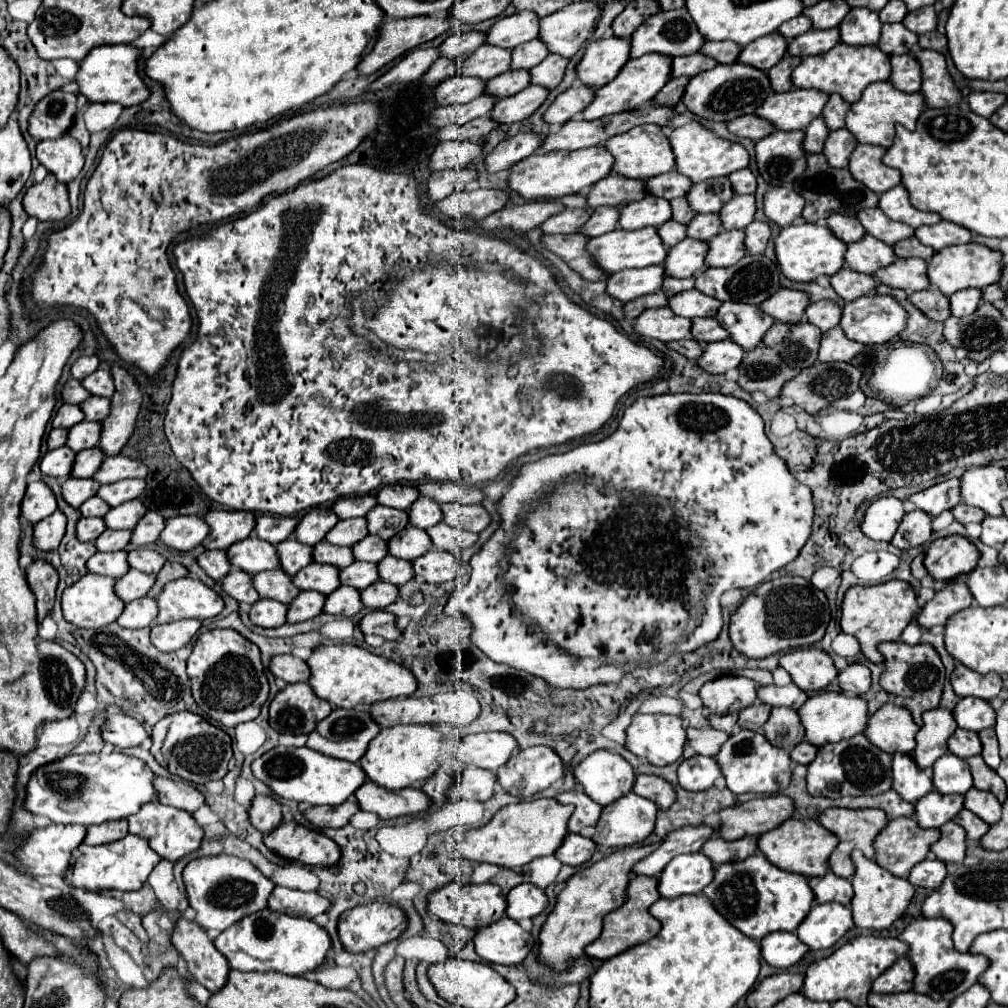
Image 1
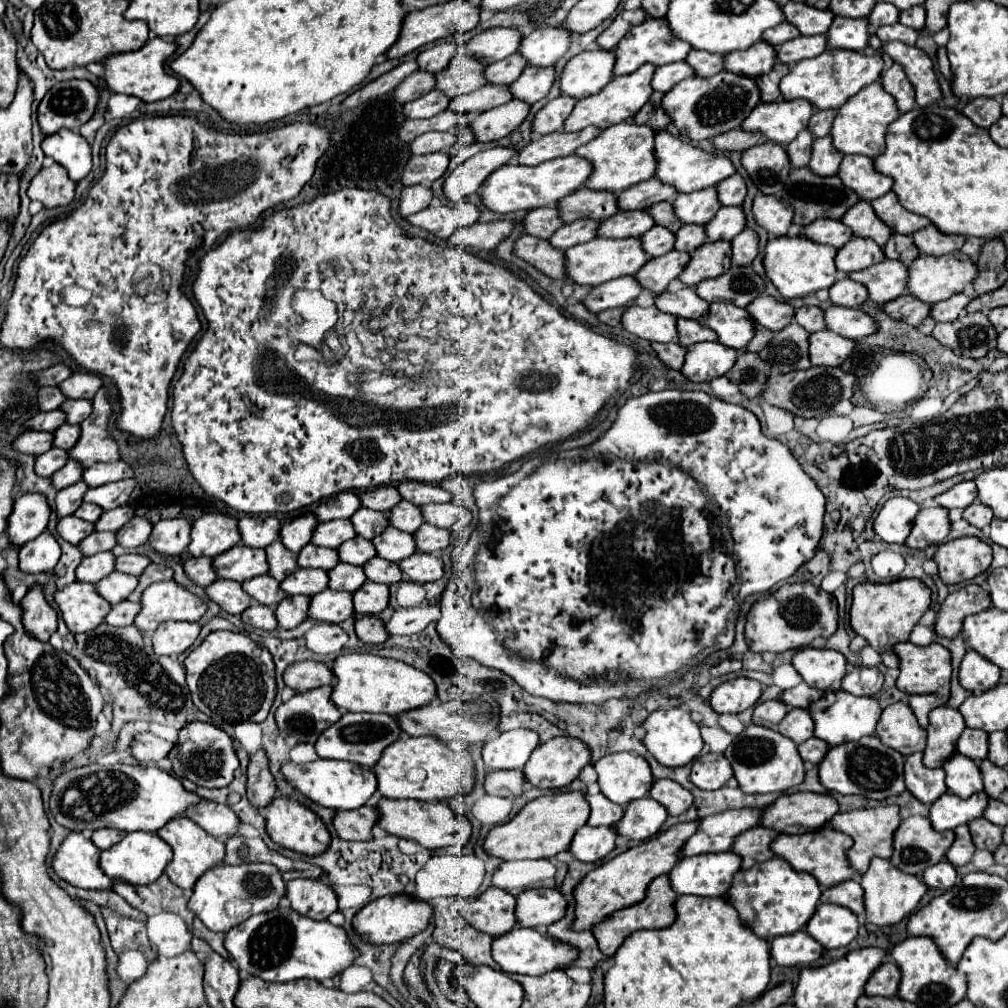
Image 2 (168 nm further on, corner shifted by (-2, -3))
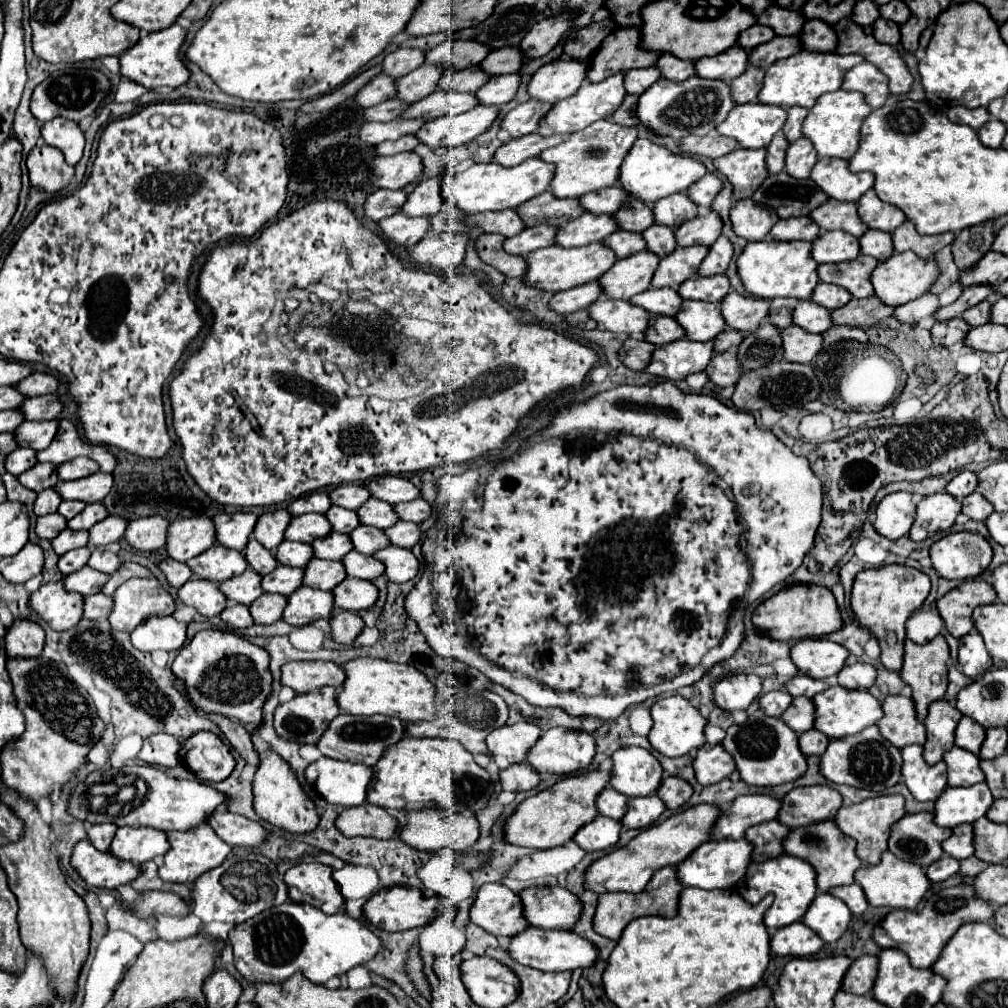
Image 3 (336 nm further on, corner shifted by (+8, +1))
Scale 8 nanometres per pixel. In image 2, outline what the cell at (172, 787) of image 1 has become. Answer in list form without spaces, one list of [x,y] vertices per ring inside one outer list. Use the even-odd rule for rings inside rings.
[[[203,801],[187,811],[187,817],[193,819],[197,825],[201,825],[209,835],[215,835],[219,839],[233,837],[239,833],[241,821],[239,817],[227,807],[213,801]]]

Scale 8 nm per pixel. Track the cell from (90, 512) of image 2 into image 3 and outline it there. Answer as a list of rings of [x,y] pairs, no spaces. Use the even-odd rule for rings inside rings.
[[[63,501],[57,511],[59,511],[65,519],[73,519],[73,517],[79,515],[83,509],[85,509],[85,503],[83,503],[83,501]]]

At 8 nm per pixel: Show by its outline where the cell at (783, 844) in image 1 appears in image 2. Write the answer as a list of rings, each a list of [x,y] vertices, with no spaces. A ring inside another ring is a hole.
[[[821,827],[817,831],[809,831],[803,835],[779,835],[773,843],[771,843],[771,851],[789,861],[797,871],[807,871],[811,873],[819,885],[823,889],[827,887],[835,887],[847,879],[851,879],[853,875],[857,875],[857,871],[851,867],[851,863],[847,861],[847,849],[851,849],[853,841],[849,835],[835,831],[833,827]]]

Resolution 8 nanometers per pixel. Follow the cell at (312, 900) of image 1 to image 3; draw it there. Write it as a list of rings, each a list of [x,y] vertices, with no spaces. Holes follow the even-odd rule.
[[[301,863],[285,873],[289,897],[311,903],[319,911],[333,915],[343,905],[343,897],[331,879],[331,867],[321,863]]]

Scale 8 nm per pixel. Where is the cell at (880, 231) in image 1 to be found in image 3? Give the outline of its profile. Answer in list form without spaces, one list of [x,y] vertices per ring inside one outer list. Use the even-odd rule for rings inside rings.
[[[829,199],[825,205],[817,207],[809,217],[813,221],[817,221],[817,225],[823,231],[843,229],[847,233],[853,233],[855,237],[861,237],[861,233],[865,233],[869,229],[861,221],[861,217],[857,213],[857,205],[855,203],[847,203],[847,201]]]

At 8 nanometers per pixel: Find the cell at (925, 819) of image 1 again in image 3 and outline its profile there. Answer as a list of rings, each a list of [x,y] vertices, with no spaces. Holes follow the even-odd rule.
[[[985,783],[973,787],[947,787],[935,801],[935,823],[949,829],[961,823],[973,823],[987,813],[991,803],[993,797]]]

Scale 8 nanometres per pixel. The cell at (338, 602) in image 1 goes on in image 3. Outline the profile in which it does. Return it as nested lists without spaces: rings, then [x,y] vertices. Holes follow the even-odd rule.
[[[301,587],[297,589],[297,593],[291,593],[287,597],[283,619],[293,627],[301,627],[317,619],[331,617],[331,613],[333,613],[333,593],[331,591]]]

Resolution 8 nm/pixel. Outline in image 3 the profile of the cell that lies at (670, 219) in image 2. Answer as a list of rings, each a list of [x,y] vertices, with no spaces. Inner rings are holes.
[[[627,201],[615,215],[615,221],[621,225],[625,231],[645,231],[651,225],[655,225],[655,215],[651,207],[645,201]]]

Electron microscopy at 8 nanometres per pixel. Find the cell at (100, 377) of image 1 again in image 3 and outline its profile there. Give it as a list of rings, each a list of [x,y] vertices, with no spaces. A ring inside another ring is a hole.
[[[33,373],[33,377],[27,377],[23,383],[17,383],[17,387],[21,387],[21,391],[27,397],[47,395],[47,393],[57,393],[59,379],[51,373]]]

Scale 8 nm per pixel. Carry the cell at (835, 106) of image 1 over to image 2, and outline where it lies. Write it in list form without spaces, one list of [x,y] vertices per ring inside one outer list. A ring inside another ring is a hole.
[[[815,111],[809,119],[809,125],[807,129],[813,133],[813,137],[823,137],[823,135],[829,135],[829,129],[831,129],[831,121],[835,117],[835,111]]]

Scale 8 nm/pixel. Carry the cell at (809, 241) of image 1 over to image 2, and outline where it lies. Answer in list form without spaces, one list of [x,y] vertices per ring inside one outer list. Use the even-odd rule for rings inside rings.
[[[777,237],[765,245],[765,253],[763,253],[765,275],[783,295],[783,299],[805,297],[819,289],[829,289],[837,281],[839,273],[833,261],[835,253],[837,249],[833,249],[831,245],[813,243],[805,237]]]

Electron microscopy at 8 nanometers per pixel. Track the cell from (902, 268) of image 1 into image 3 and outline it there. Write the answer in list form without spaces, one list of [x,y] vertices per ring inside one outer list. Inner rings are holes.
[[[861,255],[855,261],[845,261],[837,265],[819,265],[817,273],[821,281],[825,283],[837,283],[845,287],[855,299],[863,299],[873,295],[873,285],[871,285],[871,273],[879,261],[875,257]]]

